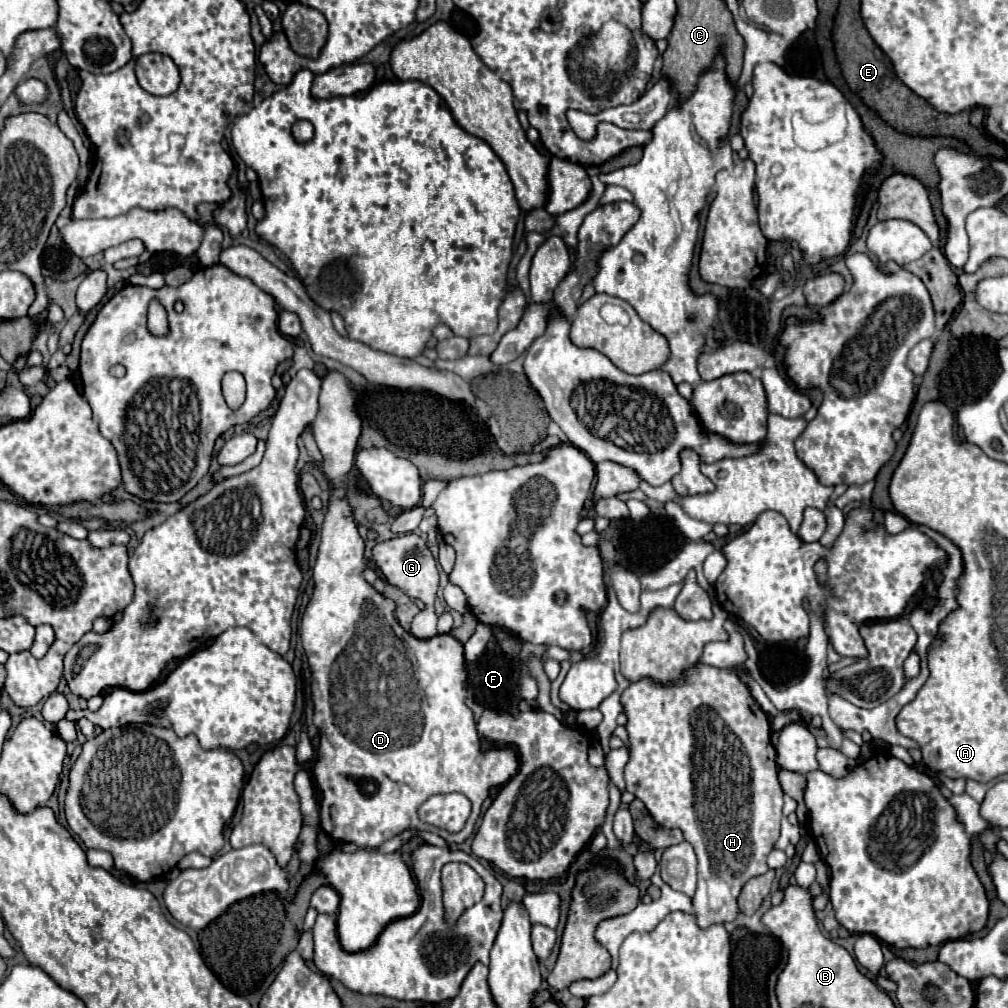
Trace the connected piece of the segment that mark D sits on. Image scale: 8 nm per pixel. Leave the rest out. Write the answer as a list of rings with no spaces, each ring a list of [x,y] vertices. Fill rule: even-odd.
[[[329,371],[327,377],[323,379],[323,387],[321,387],[319,413],[317,413],[317,417],[315,417],[315,421],[313,421],[313,437],[315,437],[315,441],[317,441],[317,447],[319,447],[321,455],[323,455],[323,471],[325,471],[329,483],[335,487],[335,497],[337,497],[337,499],[331,501],[331,505],[329,505],[329,509],[327,509],[327,513],[325,513],[325,523],[323,523],[323,531],[321,531],[321,543],[319,543],[317,561],[315,561],[315,567],[313,567],[315,591],[313,591],[313,597],[311,597],[311,601],[307,603],[305,613],[303,613],[303,619],[301,619],[301,643],[303,643],[305,655],[307,655],[307,661],[309,661],[309,669],[311,669],[311,701],[313,701],[313,711],[315,711],[315,713],[313,713],[313,723],[315,723],[315,727],[318,729],[320,740],[317,757],[315,757],[315,763],[313,763],[313,775],[315,775],[315,781],[317,781],[319,789],[323,791],[321,811],[319,811],[319,825],[321,825],[321,829],[323,829],[333,841],[343,841],[343,843],[353,843],[353,845],[357,845],[357,851],[353,851],[353,853],[343,853],[343,851],[339,851],[337,847],[333,847],[333,849],[327,853],[327,857],[317,859],[317,861],[313,863],[313,871],[319,873],[321,877],[325,877],[325,881],[327,881],[331,887],[335,887],[335,891],[337,891],[339,897],[341,897],[339,915],[337,915],[337,935],[339,935],[339,943],[341,943],[341,947],[343,947],[345,951],[349,951],[349,953],[369,949],[369,947],[375,943],[375,939],[379,937],[379,933],[381,933],[391,921],[413,915],[413,913],[419,909],[419,905],[421,905],[421,895],[419,895],[417,883],[415,883],[415,879],[411,877],[411,869],[409,869],[407,863],[403,861],[401,853],[399,853],[399,851],[395,851],[395,853],[387,853],[387,855],[379,855],[379,853],[377,853],[377,849],[383,845],[383,841],[387,841],[387,839],[399,835],[399,833],[405,831],[405,829],[431,831],[431,833],[441,835],[441,837],[447,839],[449,843],[463,843],[463,841],[471,839],[473,833],[475,833],[477,821],[479,821],[479,817],[481,817],[483,801],[489,797],[491,787],[503,787],[503,785],[505,785],[505,783],[517,773],[517,769],[519,769],[519,757],[517,757],[517,751],[513,751],[513,747],[509,747],[509,745],[503,745],[503,747],[499,747],[499,745],[491,745],[491,747],[485,749],[483,743],[481,743],[481,739],[479,739],[479,735],[477,735],[477,727],[475,727],[473,711],[471,711],[471,709],[467,707],[467,703],[465,703],[469,685],[467,685],[467,669],[465,669],[463,645],[461,645],[457,639],[453,639],[451,635],[435,635],[435,637],[431,637],[431,639],[427,639],[427,641],[421,641],[421,639],[413,637],[411,633],[407,633],[407,631],[399,625],[399,621],[395,619],[395,615],[393,615],[393,613],[395,613],[395,601],[383,597],[383,595],[381,595],[379,591],[375,591],[373,585],[369,585],[369,583],[365,581],[365,577],[363,577],[363,573],[365,573],[365,569],[367,569],[367,565],[365,565],[365,555],[363,555],[363,551],[365,551],[365,543],[363,543],[363,539],[359,537],[357,527],[355,527],[355,523],[353,523],[351,517],[349,517],[349,515],[351,515],[351,507],[349,507],[349,503],[343,501],[343,499],[339,499],[339,497],[345,493],[345,491],[341,489],[341,483],[345,481],[347,473],[353,469],[353,459],[355,459],[355,451],[357,451],[357,439],[359,439],[359,435],[361,435],[361,421],[359,421],[359,415],[357,415],[357,411],[355,411],[355,399],[357,399],[357,395],[355,395],[355,391],[347,385],[347,379],[345,379],[341,373],[337,373],[337,371]],[[349,757],[357,757],[357,759],[361,759],[363,765],[361,765],[361,767],[351,767],[351,765],[347,763]],[[363,781],[375,781],[375,785],[377,785],[375,793],[363,793],[363,791],[361,791]],[[455,791],[457,791],[457,793],[463,793],[463,795],[469,797],[471,803],[473,803],[471,817],[469,817],[469,821],[467,821],[467,825],[465,825],[463,831],[459,831],[459,833],[453,835],[453,833],[447,833],[447,831],[443,831],[443,829],[439,829],[439,827],[435,827],[435,825],[427,825],[427,823],[423,823],[423,821],[417,817],[417,809],[419,809],[419,805],[425,803],[431,795],[437,795],[437,793],[455,793]]]

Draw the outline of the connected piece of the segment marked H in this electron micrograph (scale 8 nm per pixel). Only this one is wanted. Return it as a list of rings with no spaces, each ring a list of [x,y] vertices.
[[[697,663],[691,669],[687,669],[683,673],[681,679],[663,685],[659,681],[653,681],[649,677],[643,677],[639,681],[633,681],[621,695],[621,703],[623,703],[623,711],[629,715],[629,723],[625,725],[627,733],[629,733],[629,761],[625,765],[625,781],[627,781],[627,791],[635,793],[637,799],[641,799],[647,807],[647,811],[651,813],[651,817],[669,829],[681,829],[685,835],[685,841],[689,841],[695,847],[697,859],[699,859],[699,867],[697,867],[697,893],[693,897],[693,907],[697,913],[697,921],[701,923],[701,927],[709,927],[713,923],[727,923],[729,919],[737,917],[739,913],[739,905],[737,905],[737,897],[743,889],[743,885],[747,883],[747,879],[765,873],[767,867],[767,855],[773,849],[775,841],[779,839],[779,821],[781,821],[781,809],[783,809],[783,791],[781,785],[777,781],[777,763],[775,763],[775,749],[771,745],[769,733],[769,717],[765,715],[765,711],[757,705],[757,701],[751,697],[749,689],[743,685],[743,681],[739,679],[737,671],[725,671],[725,669],[717,669],[717,667],[709,667],[705,663]]]

